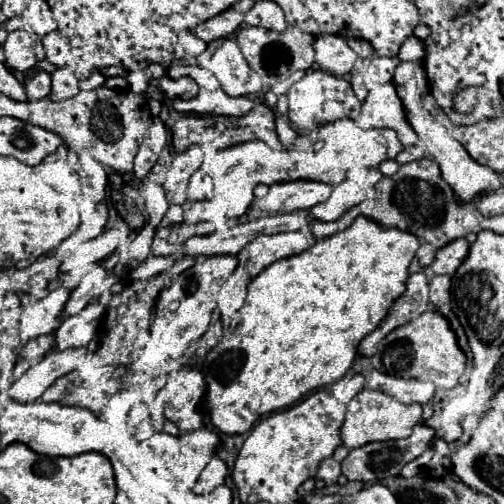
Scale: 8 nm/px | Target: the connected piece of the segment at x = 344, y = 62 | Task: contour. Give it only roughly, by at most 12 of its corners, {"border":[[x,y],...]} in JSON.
{"border":[[339,34],[317,36],[315,60],[343,76],[355,70],[357,52]]}

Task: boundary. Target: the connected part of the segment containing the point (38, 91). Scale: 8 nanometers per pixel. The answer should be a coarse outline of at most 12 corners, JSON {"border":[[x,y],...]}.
{"border":[[39,70],[27,84],[31,100],[47,98],[51,76]]}

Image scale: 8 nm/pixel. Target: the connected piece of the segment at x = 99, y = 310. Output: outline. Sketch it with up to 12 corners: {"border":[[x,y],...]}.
{"border":[[87,304],[53,332],[53,350],[85,348],[105,304]]}

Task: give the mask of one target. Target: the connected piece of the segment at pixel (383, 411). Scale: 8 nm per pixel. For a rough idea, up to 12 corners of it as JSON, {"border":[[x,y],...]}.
{"border":[[361,390],[339,428],[347,448],[407,438],[421,404]]}

